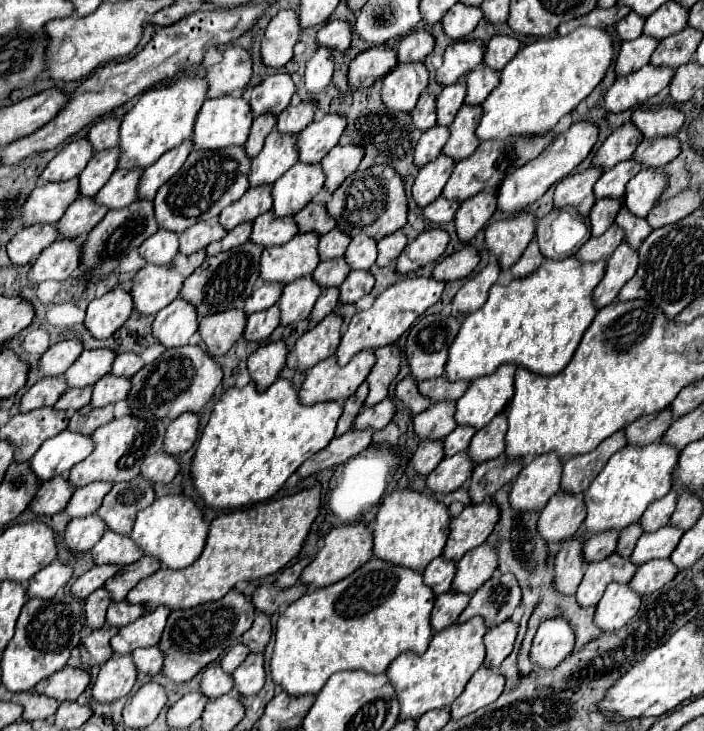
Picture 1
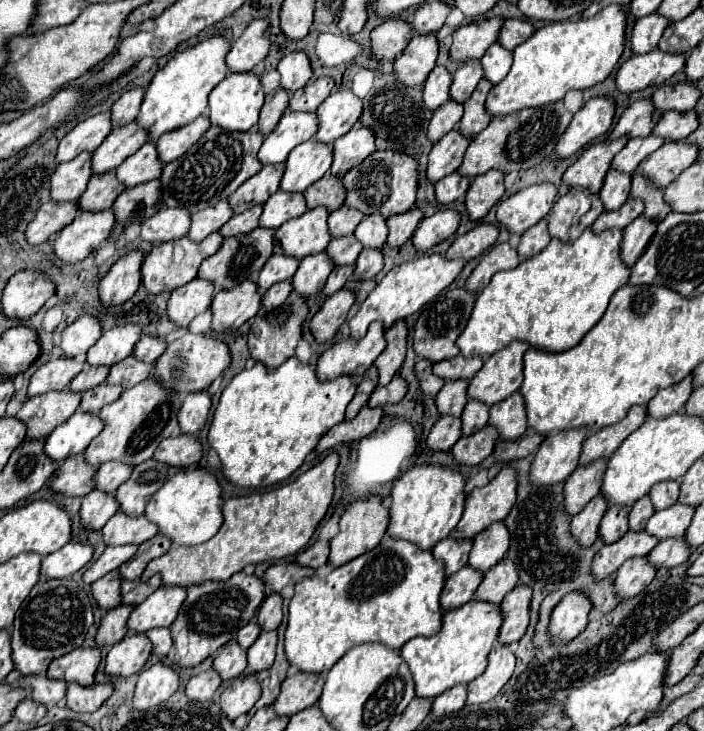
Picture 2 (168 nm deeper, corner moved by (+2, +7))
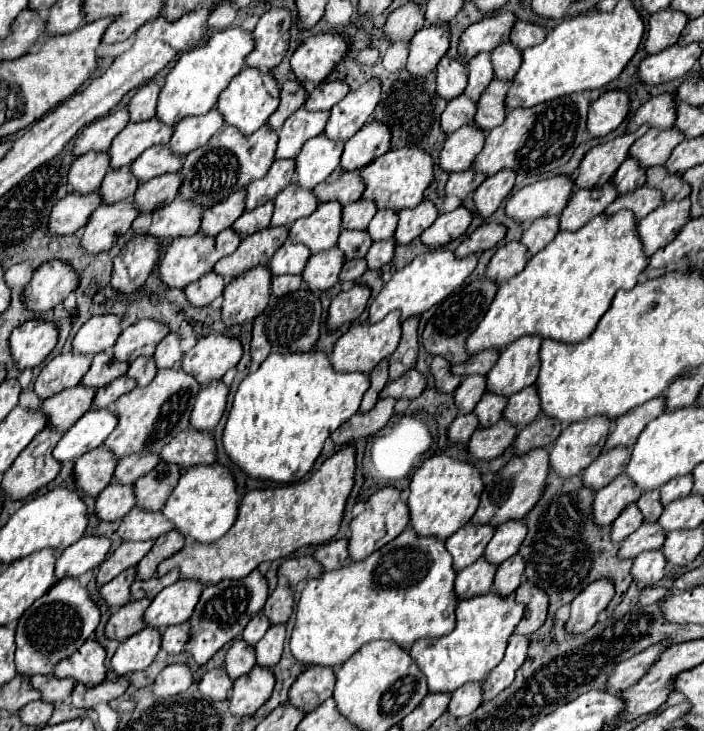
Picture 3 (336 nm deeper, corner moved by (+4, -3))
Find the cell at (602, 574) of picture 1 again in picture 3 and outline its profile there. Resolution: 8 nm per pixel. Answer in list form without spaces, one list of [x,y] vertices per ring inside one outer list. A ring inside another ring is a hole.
[[[645,522],[637,532],[633,532],[629,538],[625,538],[619,556],[621,558],[635,558],[645,550],[659,550],[665,542],[665,530],[657,526],[657,522]]]

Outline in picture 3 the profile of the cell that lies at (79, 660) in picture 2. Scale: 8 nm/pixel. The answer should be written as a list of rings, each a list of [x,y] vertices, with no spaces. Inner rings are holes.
[[[87,640],[77,652],[61,660],[53,674],[57,674],[57,678],[75,678],[87,686],[97,686],[105,680],[107,674],[105,648],[95,640]]]

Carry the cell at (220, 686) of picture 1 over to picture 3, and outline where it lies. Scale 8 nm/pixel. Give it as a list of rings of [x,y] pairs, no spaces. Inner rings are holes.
[[[235,640],[233,646],[227,650],[227,660],[225,660],[225,670],[231,680],[237,680],[239,676],[247,674],[255,662],[255,646],[249,646],[245,640]]]

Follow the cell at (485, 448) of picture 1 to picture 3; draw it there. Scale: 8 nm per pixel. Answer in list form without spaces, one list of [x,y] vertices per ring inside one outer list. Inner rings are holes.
[[[527,386],[513,394],[507,402],[503,418],[513,422],[517,428],[527,426],[541,414],[541,400],[537,398],[537,386]]]

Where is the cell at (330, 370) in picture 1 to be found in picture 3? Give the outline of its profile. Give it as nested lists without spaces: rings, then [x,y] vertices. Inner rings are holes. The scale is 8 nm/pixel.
[[[389,312],[389,316],[381,322],[375,322],[375,324],[369,324],[369,322],[363,322],[363,324],[353,324],[335,344],[335,350],[331,354],[331,364],[335,370],[339,372],[365,372],[369,374],[383,358],[391,356],[397,346],[399,346],[399,340],[401,340],[401,316],[395,312]]]

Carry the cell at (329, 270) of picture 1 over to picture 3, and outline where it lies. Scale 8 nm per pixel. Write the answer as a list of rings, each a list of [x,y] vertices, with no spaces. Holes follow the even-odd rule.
[[[343,230],[337,246],[345,252],[345,258],[363,258],[371,248],[373,240],[369,240],[367,230]]]

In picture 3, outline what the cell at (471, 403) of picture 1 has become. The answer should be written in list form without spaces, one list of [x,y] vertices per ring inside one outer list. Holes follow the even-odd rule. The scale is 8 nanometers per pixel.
[[[525,334],[525,338],[517,338],[517,342],[509,344],[487,374],[487,392],[511,396],[533,384],[541,364],[537,358],[541,342],[535,334]]]

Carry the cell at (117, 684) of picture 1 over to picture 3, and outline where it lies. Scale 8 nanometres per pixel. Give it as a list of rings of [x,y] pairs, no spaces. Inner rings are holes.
[[[145,628],[119,644],[111,664],[117,676],[127,676],[147,668],[161,648],[161,632],[157,628]]]

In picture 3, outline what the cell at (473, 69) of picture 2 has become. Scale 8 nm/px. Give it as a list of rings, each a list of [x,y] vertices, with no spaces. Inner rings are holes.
[[[481,52],[477,54],[475,58],[469,60],[467,64],[469,68],[469,84],[465,88],[465,94],[471,98],[471,100],[479,100],[483,90],[489,86],[489,82],[493,80],[493,64],[491,64],[491,58],[489,58],[489,52]]]

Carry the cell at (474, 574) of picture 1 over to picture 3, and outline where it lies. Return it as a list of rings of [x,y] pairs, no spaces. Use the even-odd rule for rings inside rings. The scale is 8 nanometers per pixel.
[[[509,520],[509,522],[497,526],[495,536],[487,544],[485,558],[489,562],[493,562],[495,566],[499,566],[509,556],[519,552],[519,546],[523,540],[525,540],[525,522],[523,520]]]

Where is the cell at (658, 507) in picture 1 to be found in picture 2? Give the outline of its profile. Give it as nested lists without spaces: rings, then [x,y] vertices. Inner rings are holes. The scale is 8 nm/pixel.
[[[679,480],[655,484],[655,488],[651,488],[651,492],[649,492],[649,498],[651,498],[651,504],[655,510],[663,510],[663,508],[675,504],[677,496],[679,496]]]

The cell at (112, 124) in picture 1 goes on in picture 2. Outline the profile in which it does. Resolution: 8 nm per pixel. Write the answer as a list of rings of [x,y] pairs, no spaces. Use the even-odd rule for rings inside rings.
[[[133,88],[121,94],[121,98],[111,106],[111,126],[119,128],[131,124],[137,118],[141,100],[143,100],[143,88]]]

